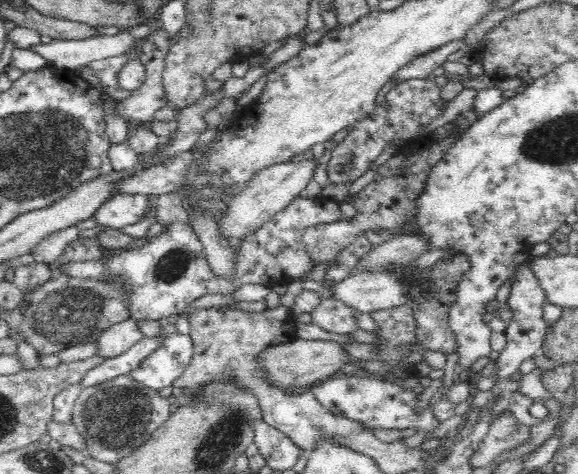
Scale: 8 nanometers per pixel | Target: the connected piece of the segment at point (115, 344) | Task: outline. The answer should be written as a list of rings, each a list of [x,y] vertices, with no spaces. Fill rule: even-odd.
[[[134,318],[108,327],[104,335],[98,340],[99,354],[107,358],[114,358],[130,350],[136,344],[145,340],[139,321]]]

